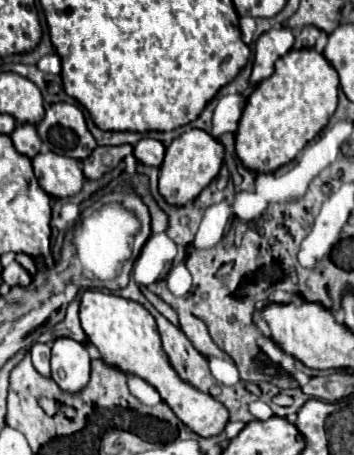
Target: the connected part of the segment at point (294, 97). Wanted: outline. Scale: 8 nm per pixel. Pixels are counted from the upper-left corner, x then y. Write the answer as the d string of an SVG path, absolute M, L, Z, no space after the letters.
M314 49L290 51L276 63L276 71L272 77L264 79L248 97L246 109L240 119L240 127L236 131L236 155L246 169L252 173L272 173L278 167L290 163L304 145L314 139L330 121L338 103L338 73L326 61L326 57Z

